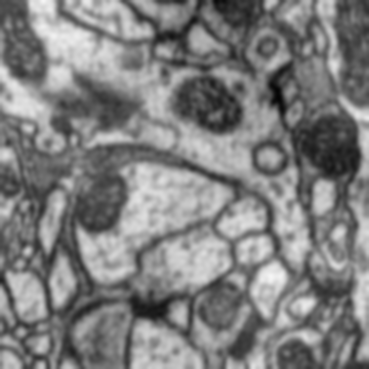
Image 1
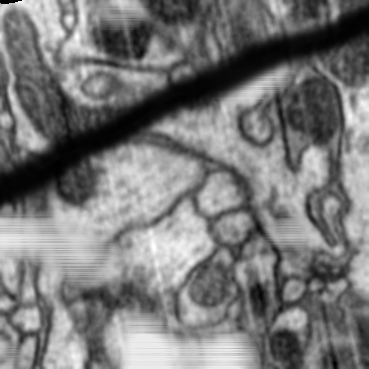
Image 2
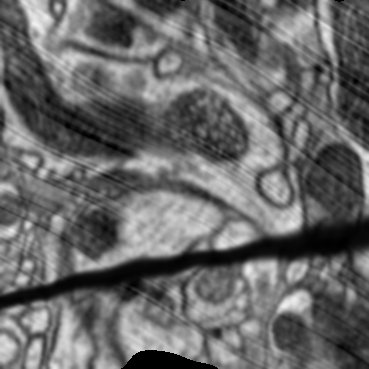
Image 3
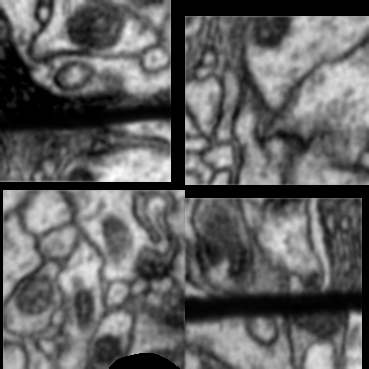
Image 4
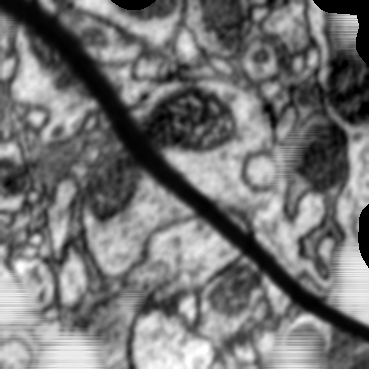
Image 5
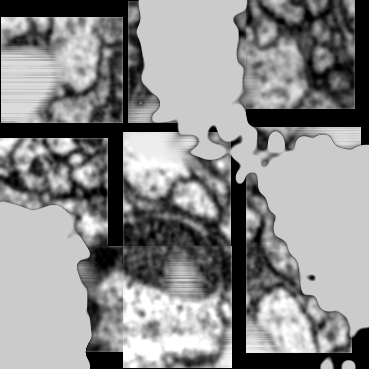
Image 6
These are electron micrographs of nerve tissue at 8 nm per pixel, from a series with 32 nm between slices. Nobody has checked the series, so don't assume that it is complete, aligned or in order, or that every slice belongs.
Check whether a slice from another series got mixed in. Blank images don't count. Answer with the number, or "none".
6

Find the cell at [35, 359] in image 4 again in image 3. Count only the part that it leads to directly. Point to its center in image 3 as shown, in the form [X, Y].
[219, 355]

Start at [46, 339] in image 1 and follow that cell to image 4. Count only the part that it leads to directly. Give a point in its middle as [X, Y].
[220, 155]

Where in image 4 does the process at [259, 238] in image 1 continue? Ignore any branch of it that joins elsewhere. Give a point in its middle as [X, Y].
[57, 244]

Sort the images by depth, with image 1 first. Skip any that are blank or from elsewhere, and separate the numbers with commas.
1, 5, 3, 2, 4

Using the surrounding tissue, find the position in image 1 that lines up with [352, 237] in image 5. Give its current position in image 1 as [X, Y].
[365, 222]

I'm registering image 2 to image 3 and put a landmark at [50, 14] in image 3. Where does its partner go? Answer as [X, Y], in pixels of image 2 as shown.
[61, 27]

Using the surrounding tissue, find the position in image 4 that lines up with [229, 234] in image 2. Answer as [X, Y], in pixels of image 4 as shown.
[57, 248]

